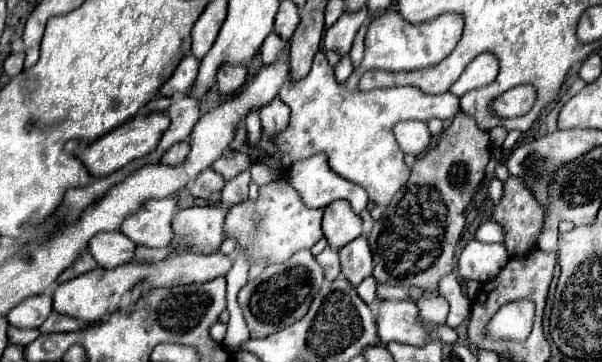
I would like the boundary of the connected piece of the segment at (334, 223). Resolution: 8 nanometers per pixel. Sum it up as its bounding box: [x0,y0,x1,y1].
[323,200,363,250]

